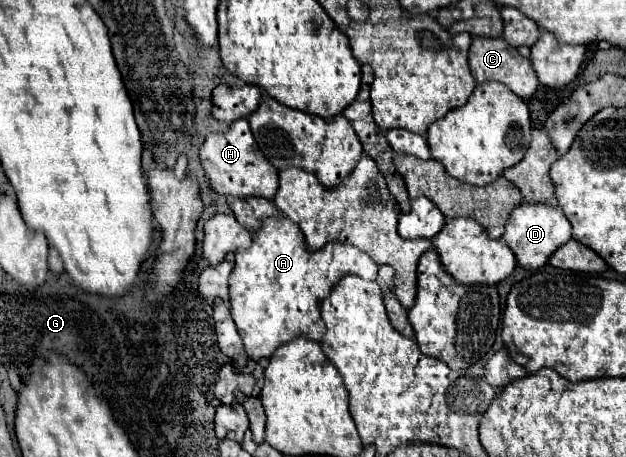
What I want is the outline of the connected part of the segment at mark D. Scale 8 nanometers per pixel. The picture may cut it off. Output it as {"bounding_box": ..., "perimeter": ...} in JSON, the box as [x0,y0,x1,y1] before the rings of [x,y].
{"bounding_box":[502,203,572,269],"perimeter":[[[522,203],[514,209],[506,221],[506,231],[502,239],[512,249],[516,263],[524,269],[538,269],[542,267],[550,255],[564,245],[572,237],[572,225],[566,215],[558,207],[550,207],[546,203]]]}

